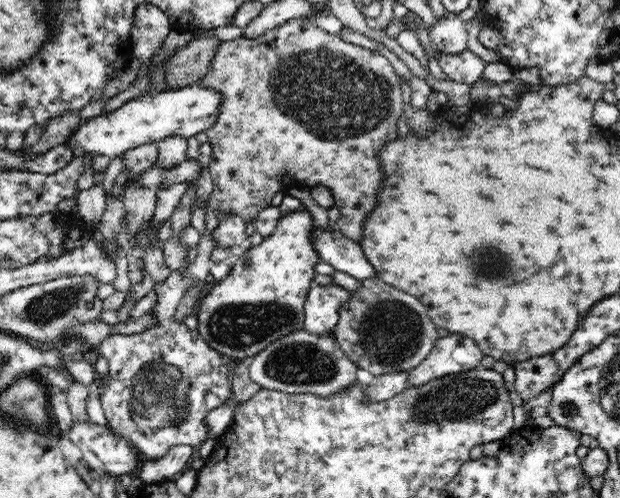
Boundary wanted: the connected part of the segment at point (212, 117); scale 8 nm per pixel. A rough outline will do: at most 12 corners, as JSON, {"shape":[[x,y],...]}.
{"shape":[[199,85],[81,120],[65,146],[112,159],[216,126],[225,95]]}

